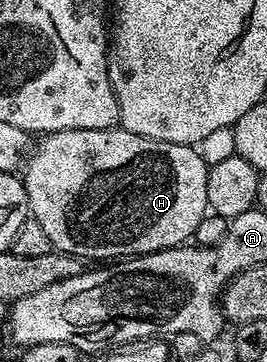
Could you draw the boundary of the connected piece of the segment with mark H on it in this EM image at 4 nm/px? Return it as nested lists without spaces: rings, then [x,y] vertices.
[[[112,128],[110,130],[66,130],[65,132],[53,132],[52,134],[42,135],[38,139],[39,151],[35,154],[35,182],[39,186],[43,186],[43,190],[34,191],[33,194],[33,217],[37,220],[37,224],[41,224],[45,228],[45,236],[49,236],[52,247],[60,254],[68,254],[74,258],[82,258],[90,260],[90,258],[127,258],[130,254],[151,254],[154,250],[167,250],[170,246],[176,248],[182,247],[188,241],[187,238],[199,225],[203,222],[203,217],[208,217],[209,211],[207,208],[207,171],[208,163],[203,163],[203,158],[198,154],[194,145],[186,146],[185,144],[173,144],[172,142],[162,142],[161,140],[149,140],[145,136],[137,136],[133,132],[122,128]]]

